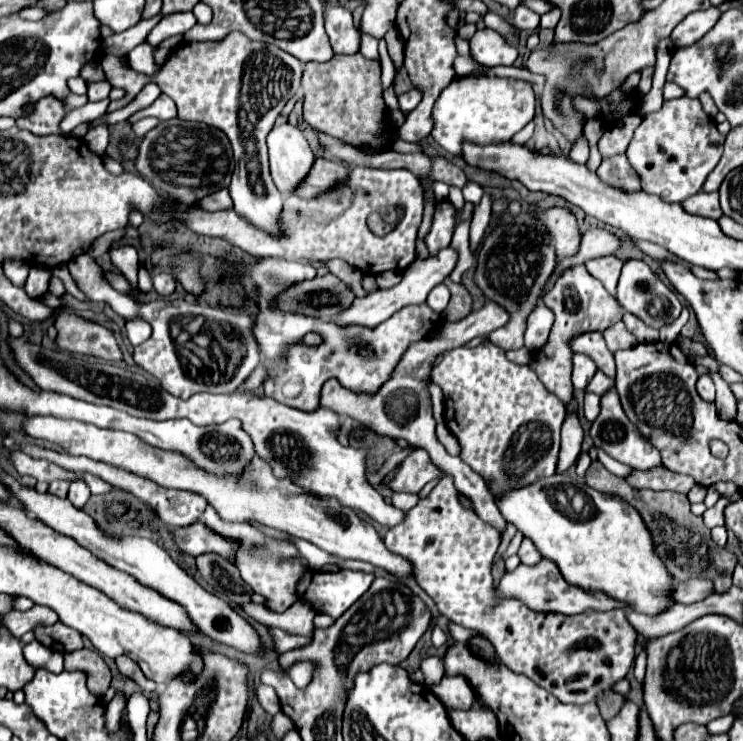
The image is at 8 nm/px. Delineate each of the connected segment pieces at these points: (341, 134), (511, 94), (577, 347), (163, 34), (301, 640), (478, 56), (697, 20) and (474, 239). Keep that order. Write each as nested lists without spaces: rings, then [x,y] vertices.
[[[360,53],[334,55],[326,63],[306,63],[302,75],[304,89],[304,119],[346,143],[360,147],[390,147],[392,123],[388,119],[388,107],[382,97],[382,63],[378,59],[366,59]]]
[[[490,75],[456,77],[434,103],[432,137],[454,157],[462,157],[464,143],[498,145],[510,141],[528,121],[532,121],[534,105],[536,95],[528,81],[500,79]]]
[[[594,331],[594,333],[580,335],[578,339],[574,339],[574,351],[588,355],[588,357],[596,363],[596,367],[598,367],[604,375],[608,375],[610,379],[616,377],[614,355],[612,355],[610,349],[606,347],[606,341],[604,341],[602,333]]]
[[[170,13],[170,15],[164,15],[160,19],[160,23],[148,33],[146,43],[156,47],[158,43],[162,43],[164,39],[168,39],[172,35],[184,35],[194,25],[196,25],[194,13]]]
[[[272,629],[272,635],[274,635],[274,641],[276,641],[276,649],[282,653],[282,651],[290,651],[294,647],[300,647],[300,645],[306,645],[310,643],[310,639],[306,637],[296,637],[296,635],[288,635],[280,629]]]
[[[478,29],[476,35],[470,39],[472,57],[488,67],[494,65],[514,65],[518,57],[518,49],[508,45],[504,37],[494,29]]]
[[[712,5],[706,11],[690,13],[672,33],[674,45],[684,47],[684,45],[696,43],[706,31],[710,31],[714,27],[714,23],[718,21],[718,15],[720,15],[720,7],[716,7],[716,5]]]
[[[486,191],[482,201],[478,203],[478,207],[474,209],[474,219],[470,223],[470,251],[476,253],[484,235],[486,235],[486,229],[490,225],[490,209],[492,209],[492,195]]]

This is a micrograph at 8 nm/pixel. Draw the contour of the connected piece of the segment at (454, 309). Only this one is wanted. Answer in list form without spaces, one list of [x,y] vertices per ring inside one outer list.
[[[450,277],[444,279],[444,285],[450,289],[452,297],[450,297],[450,303],[446,307],[446,311],[442,313],[444,321],[460,321],[462,317],[466,317],[470,311],[472,311],[472,297],[468,295],[466,287],[460,283],[454,283]]]

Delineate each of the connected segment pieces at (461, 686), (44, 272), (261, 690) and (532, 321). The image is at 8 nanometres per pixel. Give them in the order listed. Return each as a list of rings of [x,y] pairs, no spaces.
[[[444,677],[434,689],[434,695],[446,705],[448,711],[458,709],[458,711],[470,711],[474,707],[474,691],[466,683],[466,679],[456,679],[456,677]]]
[[[32,267],[30,269],[30,275],[26,279],[26,287],[24,291],[30,295],[30,297],[40,297],[46,289],[48,289],[48,279],[50,279],[50,269],[46,267]]]
[[[260,685],[256,691],[256,697],[259,700],[261,706],[267,711],[270,715],[276,715],[278,711],[281,711],[281,705],[278,703],[278,697],[274,693],[272,687],[266,687],[266,685]]]
[[[538,303],[538,307],[526,319],[524,339],[526,339],[526,347],[530,351],[534,351],[534,347],[542,347],[542,343],[546,343],[546,335],[550,333],[552,323],[554,323],[554,313],[544,303]]]

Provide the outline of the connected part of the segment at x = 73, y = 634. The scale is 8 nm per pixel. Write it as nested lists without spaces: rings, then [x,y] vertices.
[[[60,621],[54,623],[54,625],[50,625],[50,627],[38,627],[36,639],[44,647],[60,651],[60,653],[70,653],[70,651],[76,651],[76,649],[84,647],[82,635],[78,635],[78,631],[66,627]]]

